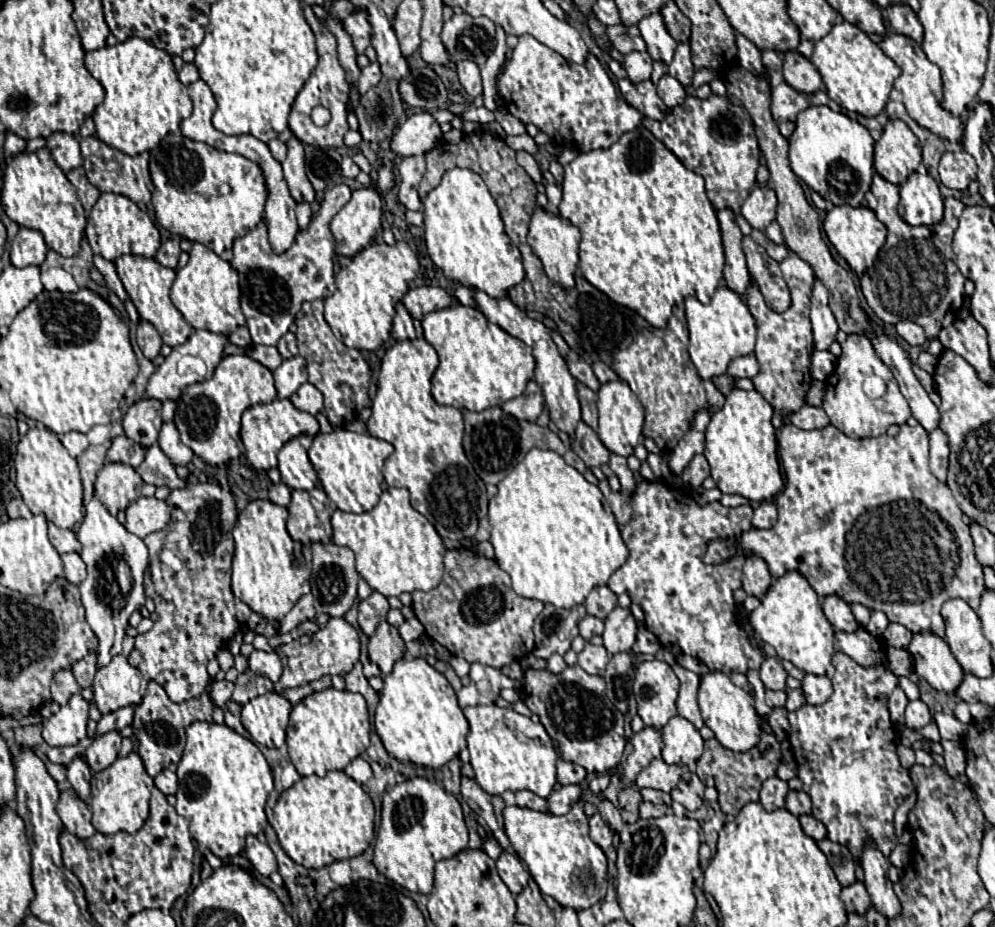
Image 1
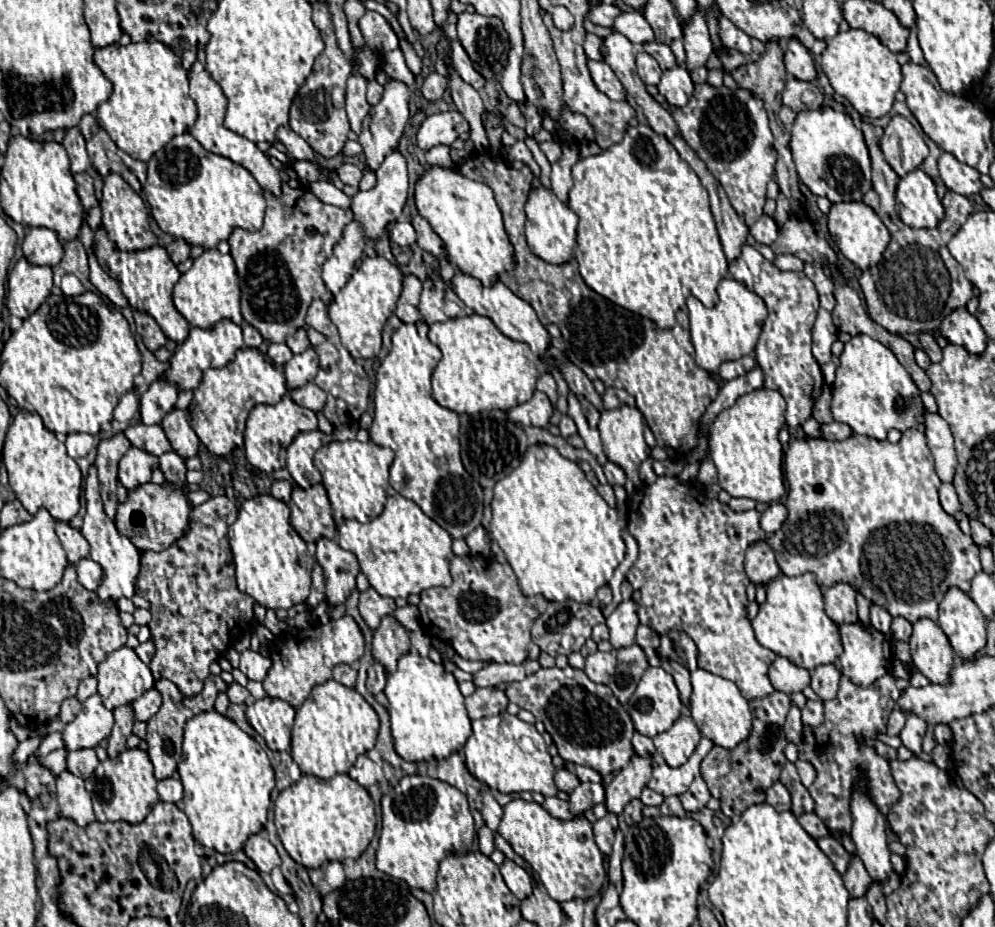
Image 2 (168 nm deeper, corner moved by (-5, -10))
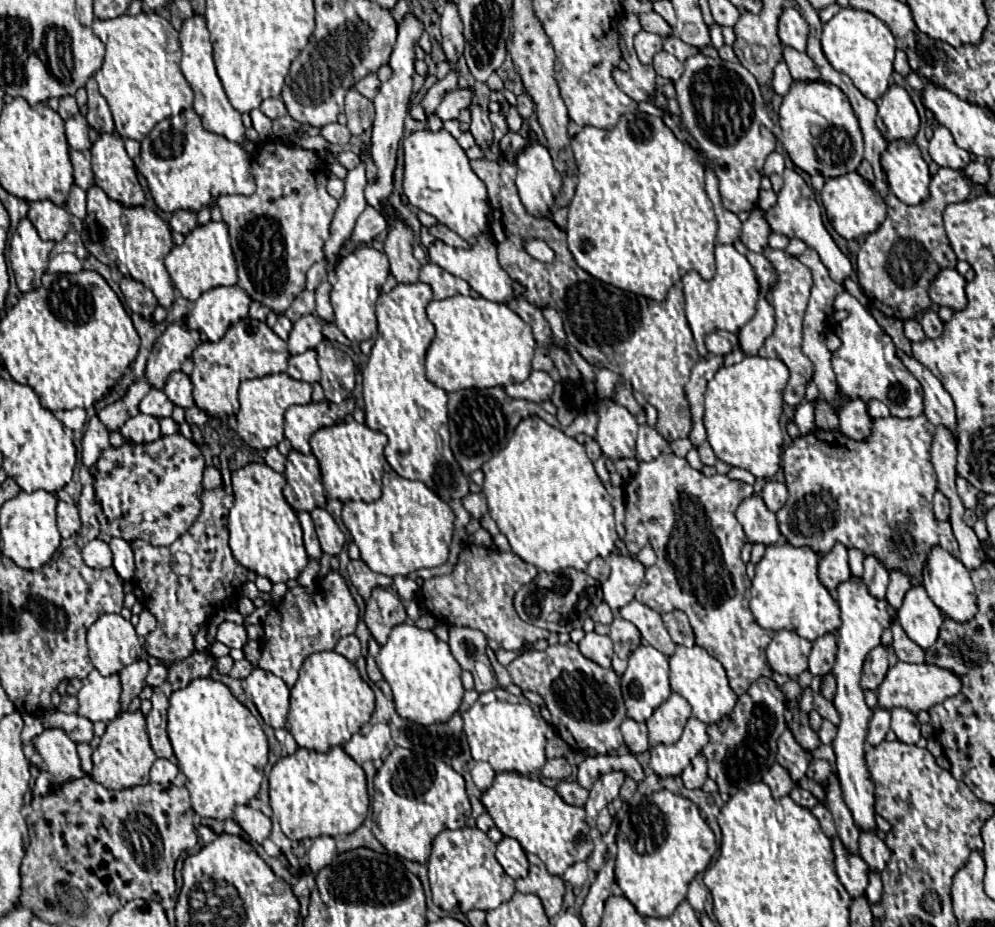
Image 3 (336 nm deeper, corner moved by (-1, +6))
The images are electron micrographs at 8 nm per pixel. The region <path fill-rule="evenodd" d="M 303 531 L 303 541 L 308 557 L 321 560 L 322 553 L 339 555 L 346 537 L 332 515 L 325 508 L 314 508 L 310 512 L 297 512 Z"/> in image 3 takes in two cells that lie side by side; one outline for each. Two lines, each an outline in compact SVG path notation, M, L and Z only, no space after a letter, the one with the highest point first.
M314 508L309 514L315 526L322 551L329 555L339 555L345 545L346 537L332 515L325 508Z
M299 511L297 515L303 531L303 541L308 557L317 561L321 560L323 551L322 547L320 547L318 535L309 512Z

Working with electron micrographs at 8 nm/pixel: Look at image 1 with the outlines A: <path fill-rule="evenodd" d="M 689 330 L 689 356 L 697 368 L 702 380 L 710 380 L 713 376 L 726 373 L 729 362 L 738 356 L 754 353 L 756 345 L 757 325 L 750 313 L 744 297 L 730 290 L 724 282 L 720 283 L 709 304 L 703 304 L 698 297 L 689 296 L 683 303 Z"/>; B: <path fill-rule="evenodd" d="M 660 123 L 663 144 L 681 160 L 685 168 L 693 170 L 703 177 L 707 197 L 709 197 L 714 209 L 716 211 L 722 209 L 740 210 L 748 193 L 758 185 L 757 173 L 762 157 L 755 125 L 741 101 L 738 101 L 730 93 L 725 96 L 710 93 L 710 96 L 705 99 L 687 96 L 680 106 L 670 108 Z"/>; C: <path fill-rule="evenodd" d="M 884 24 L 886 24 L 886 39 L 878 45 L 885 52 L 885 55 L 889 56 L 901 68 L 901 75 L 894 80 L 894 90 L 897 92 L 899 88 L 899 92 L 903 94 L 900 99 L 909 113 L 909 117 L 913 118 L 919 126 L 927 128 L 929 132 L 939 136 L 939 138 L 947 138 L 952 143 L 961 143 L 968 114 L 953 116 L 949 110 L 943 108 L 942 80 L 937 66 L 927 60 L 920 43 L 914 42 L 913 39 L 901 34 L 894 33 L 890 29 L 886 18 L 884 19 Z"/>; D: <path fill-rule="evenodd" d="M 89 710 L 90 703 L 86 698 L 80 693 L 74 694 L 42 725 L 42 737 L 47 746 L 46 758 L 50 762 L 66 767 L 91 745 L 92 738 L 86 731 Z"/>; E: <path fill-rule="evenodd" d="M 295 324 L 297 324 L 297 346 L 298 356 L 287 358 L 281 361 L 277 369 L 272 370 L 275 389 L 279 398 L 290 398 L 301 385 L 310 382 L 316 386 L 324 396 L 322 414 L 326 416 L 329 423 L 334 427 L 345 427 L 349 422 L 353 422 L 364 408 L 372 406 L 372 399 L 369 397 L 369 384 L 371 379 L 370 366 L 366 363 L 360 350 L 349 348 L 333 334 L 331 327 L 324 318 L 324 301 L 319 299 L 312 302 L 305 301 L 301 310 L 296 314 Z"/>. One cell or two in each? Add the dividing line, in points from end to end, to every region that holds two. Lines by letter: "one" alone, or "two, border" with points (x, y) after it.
A: one
B: one
C: one
D: two, border (87, 737), (74, 745), (47, 747)
E: two, border (298, 355), (305, 360), (308, 380)

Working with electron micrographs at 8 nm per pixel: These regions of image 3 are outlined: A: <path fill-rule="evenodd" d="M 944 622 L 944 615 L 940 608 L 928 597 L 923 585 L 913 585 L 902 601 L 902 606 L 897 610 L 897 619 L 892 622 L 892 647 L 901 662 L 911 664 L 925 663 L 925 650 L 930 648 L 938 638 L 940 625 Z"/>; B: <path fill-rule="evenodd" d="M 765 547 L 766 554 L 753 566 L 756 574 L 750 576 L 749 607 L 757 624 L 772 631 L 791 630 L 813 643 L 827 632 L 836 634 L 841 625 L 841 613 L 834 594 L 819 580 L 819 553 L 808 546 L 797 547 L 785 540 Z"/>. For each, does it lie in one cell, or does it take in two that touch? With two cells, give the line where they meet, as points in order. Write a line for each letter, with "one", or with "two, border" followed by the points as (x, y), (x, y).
A: two, border (897, 619), (905, 633), (924, 651)
B: one

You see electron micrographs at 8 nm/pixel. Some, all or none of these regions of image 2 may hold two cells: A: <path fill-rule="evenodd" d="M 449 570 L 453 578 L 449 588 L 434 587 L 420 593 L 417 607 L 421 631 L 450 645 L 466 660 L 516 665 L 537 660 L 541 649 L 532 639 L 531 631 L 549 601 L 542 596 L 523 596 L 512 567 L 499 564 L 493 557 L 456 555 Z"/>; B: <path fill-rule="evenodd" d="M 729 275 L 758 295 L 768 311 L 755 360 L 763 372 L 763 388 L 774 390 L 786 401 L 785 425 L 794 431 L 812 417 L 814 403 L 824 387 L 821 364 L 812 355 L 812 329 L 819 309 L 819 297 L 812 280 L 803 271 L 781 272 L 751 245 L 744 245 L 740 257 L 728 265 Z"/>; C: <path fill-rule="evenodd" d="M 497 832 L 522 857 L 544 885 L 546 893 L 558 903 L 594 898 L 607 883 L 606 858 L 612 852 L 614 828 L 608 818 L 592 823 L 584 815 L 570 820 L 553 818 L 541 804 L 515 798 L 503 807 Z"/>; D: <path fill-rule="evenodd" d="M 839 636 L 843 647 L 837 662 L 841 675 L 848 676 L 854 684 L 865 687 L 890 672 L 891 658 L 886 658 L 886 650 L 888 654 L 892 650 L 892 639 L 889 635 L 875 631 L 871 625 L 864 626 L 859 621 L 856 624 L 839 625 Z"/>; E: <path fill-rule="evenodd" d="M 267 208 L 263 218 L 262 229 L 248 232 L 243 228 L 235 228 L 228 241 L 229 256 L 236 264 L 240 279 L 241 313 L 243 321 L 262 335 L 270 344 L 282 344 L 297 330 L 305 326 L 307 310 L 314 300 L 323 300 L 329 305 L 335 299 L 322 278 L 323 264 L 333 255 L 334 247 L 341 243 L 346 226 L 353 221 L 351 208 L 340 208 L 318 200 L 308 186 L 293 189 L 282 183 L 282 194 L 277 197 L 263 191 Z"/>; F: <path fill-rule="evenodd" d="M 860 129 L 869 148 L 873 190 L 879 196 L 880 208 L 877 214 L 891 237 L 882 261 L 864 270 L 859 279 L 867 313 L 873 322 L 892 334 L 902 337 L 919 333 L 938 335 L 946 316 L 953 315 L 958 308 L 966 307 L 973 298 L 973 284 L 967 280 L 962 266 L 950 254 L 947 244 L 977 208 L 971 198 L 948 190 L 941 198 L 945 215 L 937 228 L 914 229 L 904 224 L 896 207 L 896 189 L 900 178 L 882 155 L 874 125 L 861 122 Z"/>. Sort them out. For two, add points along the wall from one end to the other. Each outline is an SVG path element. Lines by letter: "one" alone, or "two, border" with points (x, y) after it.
A: one
B: one
C: two, border (593, 823), (592, 833), (594, 841), (598, 849), (606, 857)
D: one
E: one
F: one

